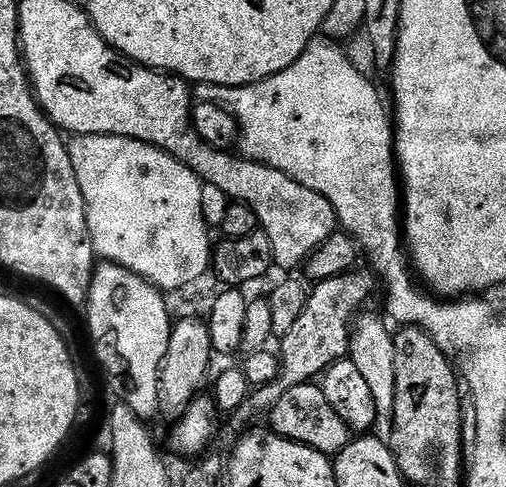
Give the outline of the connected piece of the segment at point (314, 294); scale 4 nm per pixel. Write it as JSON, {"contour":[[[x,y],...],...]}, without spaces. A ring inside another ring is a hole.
{"contour":[[[354,270],[324,282],[314,283],[307,296],[305,312],[301,312],[301,317],[293,324],[293,328],[289,328],[289,332],[285,332],[285,336],[278,343],[279,375],[268,386],[252,389],[239,410],[238,421],[255,422],[258,418],[266,419],[277,400],[281,400],[281,396],[285,396],[289,388],[297,388],[318,379],[327,367],[344,361],[351,348],[353,323],[374,290],[377,290],[377,279],[369,270]]]}

